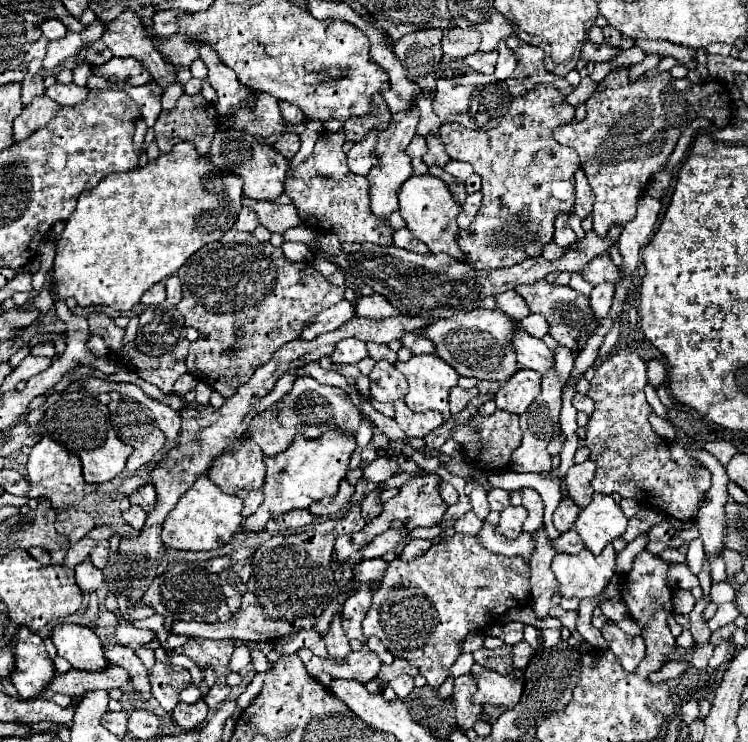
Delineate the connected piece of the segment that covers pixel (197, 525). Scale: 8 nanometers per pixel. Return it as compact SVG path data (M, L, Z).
M197 476L193 486L179 498L175 508L167 514L161 540L165 546L177 550L211 550L227 544L241 528L243 502L237 496L221 492L207 476Z

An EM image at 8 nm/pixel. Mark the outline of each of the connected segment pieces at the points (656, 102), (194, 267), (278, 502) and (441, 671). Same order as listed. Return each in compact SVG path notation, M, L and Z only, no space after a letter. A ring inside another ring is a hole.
M625 66L611 70L585 106L585 120L559 126L553 136L559 144L579 154L581 168L595 194L591 218L593 232L599 238L605 238L613 226L625 226L635 218L637 198L645 192L649 178L661 172L689 122L699 116L711 118L717 128L725 128L731 122L731 98L721 82L693 84L689 78L673 78L671 72L631 82L625 76Z
M235 228L225 232L221 240L197 250L179 268L177 276L183 286L183 298L177 304L177 310L185 318L187 326L199 330L199 338L191 342L187 356L189 374L199 382L211 384L211 388L217 390L223 398L233 396L237 386L249 380L249 376L255 372L259 364L269 360L273 350L277 350L281 344L289 340L299 338L305 324L321 310L343 300L345 292L345 288L325 280L313 268L311 262L291 262L285 258L281 248L273 246L271 242L259 242L253 234L239 232ZM237 324L245 324L243 340L233 340L233 328Z
M329 432L317 440L305 440L303 436L297 436L285 452L265 458L267 464L267 476L265 476L267 484L263 486L265 502L259 506L259 510L253 516L245 518L245 528L249 532L261 532L267 520L279 514L291 510L303 510L309 508L311 502L335 496L339 482L345 478L345 470L353 448L355 448L355 436Z
M455 534L445 542L433 544L431 550L413 560L405 562L395 558L385 570L381 588L375 592L369 612L363 620L363 634L377 636L395 658L405 658L413 664L431 686L441 686L449 676L449 668L461 654L461 644L467 634L479 632L485 626L497 622L507 610L525 606L529 602L529 564L525 560L493 554L481 546L477 536Z

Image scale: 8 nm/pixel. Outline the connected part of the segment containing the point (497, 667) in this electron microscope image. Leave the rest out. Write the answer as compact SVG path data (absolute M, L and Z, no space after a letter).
M503 644L495 650L487 650L487 648L481 648L477 652L473 652L473 658L479 666L483 668L489 668L489 670L495 670L499 674L511 674L515 670L513 666L513 660L511 660L511 646Z

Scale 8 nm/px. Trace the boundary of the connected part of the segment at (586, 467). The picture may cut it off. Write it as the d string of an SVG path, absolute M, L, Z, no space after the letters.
M585 460L583 464L571 466L567 472L567 478L565 478L567 492L579 508L587 506L591 496L593 496L591 478L595 476L595 468L597 468L597 464L593 464L593 460Z

